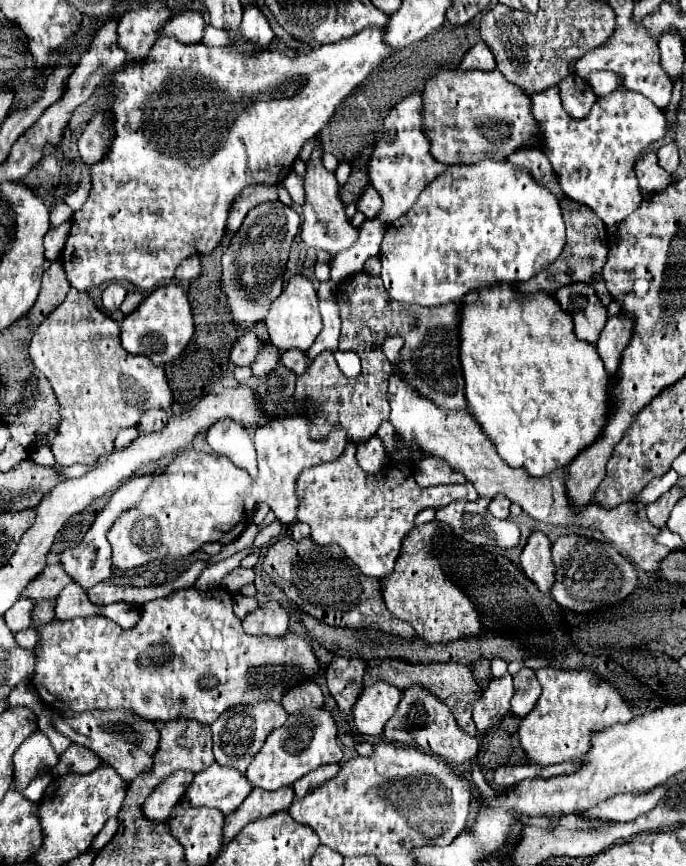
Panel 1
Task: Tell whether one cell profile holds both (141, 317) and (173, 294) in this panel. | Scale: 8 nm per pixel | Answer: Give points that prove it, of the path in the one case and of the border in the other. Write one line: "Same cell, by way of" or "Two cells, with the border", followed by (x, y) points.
Same cell, by way of (155, 297), (162, 302)

